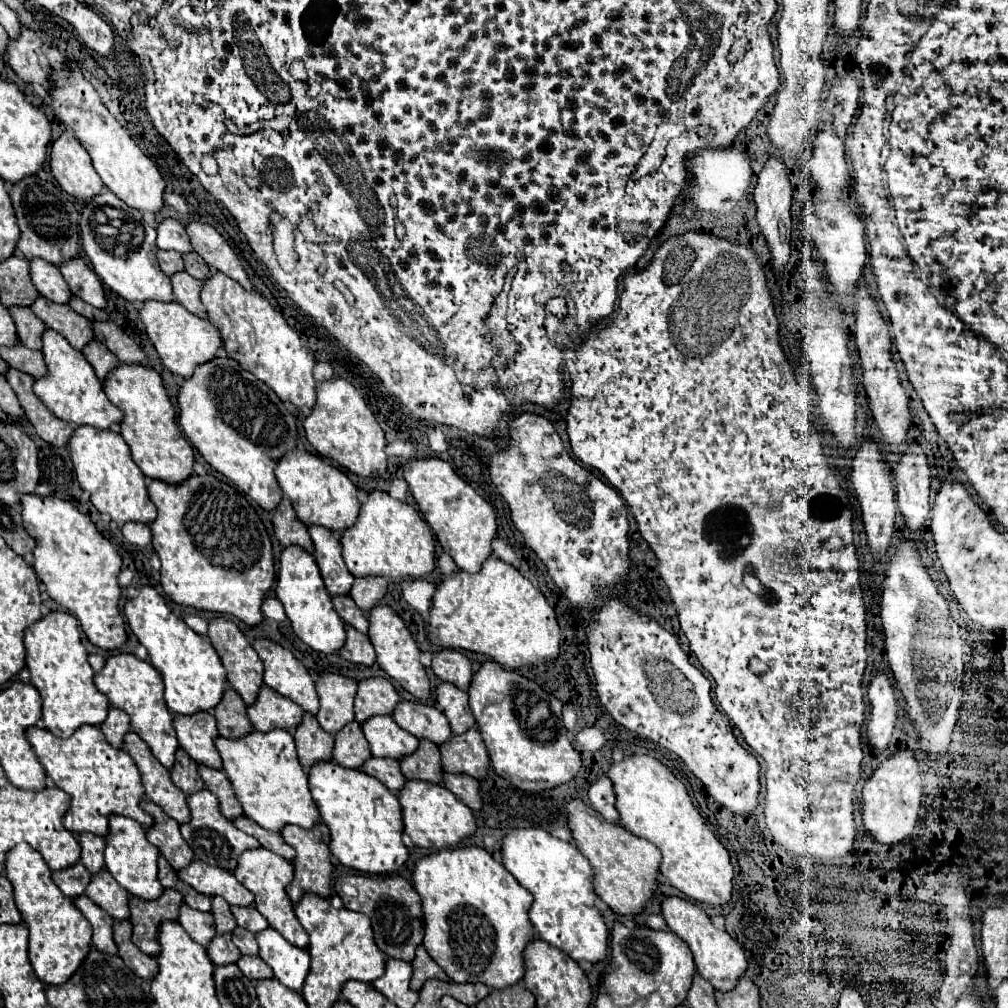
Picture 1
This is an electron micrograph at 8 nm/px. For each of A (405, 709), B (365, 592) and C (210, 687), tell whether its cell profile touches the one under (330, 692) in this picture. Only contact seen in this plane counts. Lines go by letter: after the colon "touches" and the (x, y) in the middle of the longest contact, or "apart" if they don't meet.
A: apart
B: apart
C: apart

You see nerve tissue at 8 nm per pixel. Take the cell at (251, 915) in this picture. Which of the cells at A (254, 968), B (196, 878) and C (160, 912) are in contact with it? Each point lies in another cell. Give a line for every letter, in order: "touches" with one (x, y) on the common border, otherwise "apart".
A: apart
B: touches (241, 905)
C: apart

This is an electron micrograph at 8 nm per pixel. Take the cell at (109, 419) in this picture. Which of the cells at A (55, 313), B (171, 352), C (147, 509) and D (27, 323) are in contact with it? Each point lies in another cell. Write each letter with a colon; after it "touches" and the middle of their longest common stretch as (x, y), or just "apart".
A: touches (64, 337)
B: apart
C: touches (92, 426)
D: touches (41, 338)

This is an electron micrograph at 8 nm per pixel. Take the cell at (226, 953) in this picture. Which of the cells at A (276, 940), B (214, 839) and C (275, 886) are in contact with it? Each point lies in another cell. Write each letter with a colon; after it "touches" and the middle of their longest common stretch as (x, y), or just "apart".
A: apart
B: apart
C: apart

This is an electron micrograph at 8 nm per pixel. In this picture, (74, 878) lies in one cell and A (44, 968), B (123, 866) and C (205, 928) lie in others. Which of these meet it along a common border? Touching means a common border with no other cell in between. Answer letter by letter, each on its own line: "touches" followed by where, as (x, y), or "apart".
A: touches (58, 887)
B: apart
C: apart

